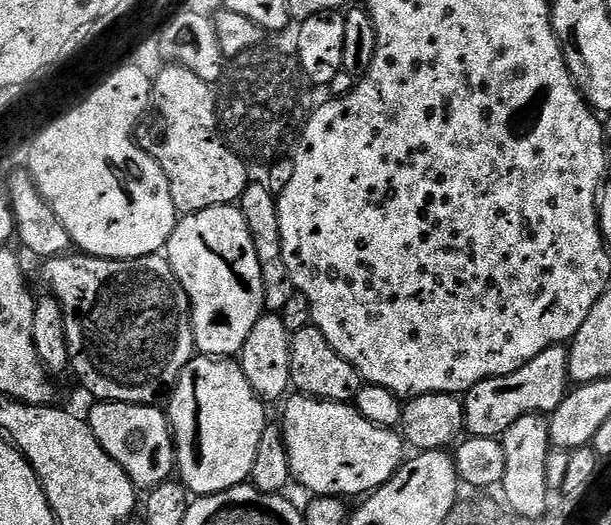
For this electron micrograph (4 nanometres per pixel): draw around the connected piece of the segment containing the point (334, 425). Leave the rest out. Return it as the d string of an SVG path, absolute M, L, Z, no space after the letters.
M302 393L292 394L286 403L281 430L291 478L312 491L312 496L363 497L384 487L403 466L402 434L390 427L373 425L351 403L328 403L326 399L312 399Z

